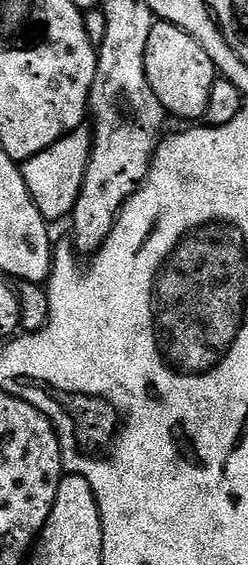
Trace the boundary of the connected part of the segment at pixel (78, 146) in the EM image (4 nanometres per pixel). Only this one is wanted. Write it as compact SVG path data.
M82 125L65 135L55 145L43 149L35 157L25 160L21 167L21 176L25 178L27 189L46 221L53 219L68 220L79 201L79 193L83 189L83 181L87 177L87 165L93 148L93 132Z

